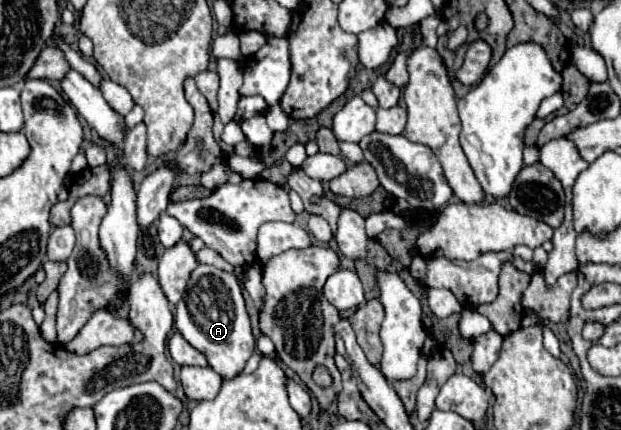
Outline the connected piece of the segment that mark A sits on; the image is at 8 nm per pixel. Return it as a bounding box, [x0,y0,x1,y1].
[175,264,255,378]

